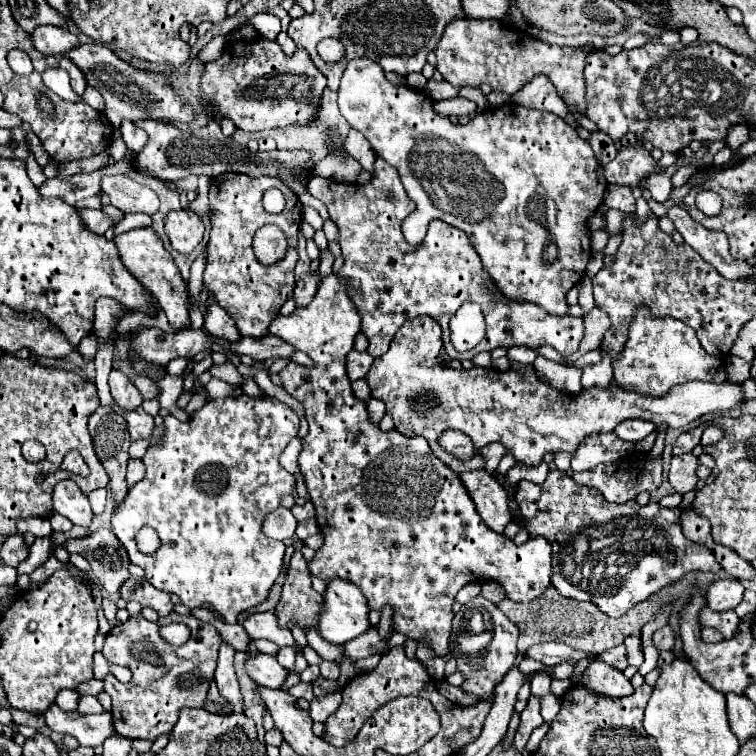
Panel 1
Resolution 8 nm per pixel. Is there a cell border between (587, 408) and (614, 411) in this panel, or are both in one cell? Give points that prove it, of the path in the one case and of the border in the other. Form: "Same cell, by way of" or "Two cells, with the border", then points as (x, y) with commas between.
Same cell, by way of (601, 405)

